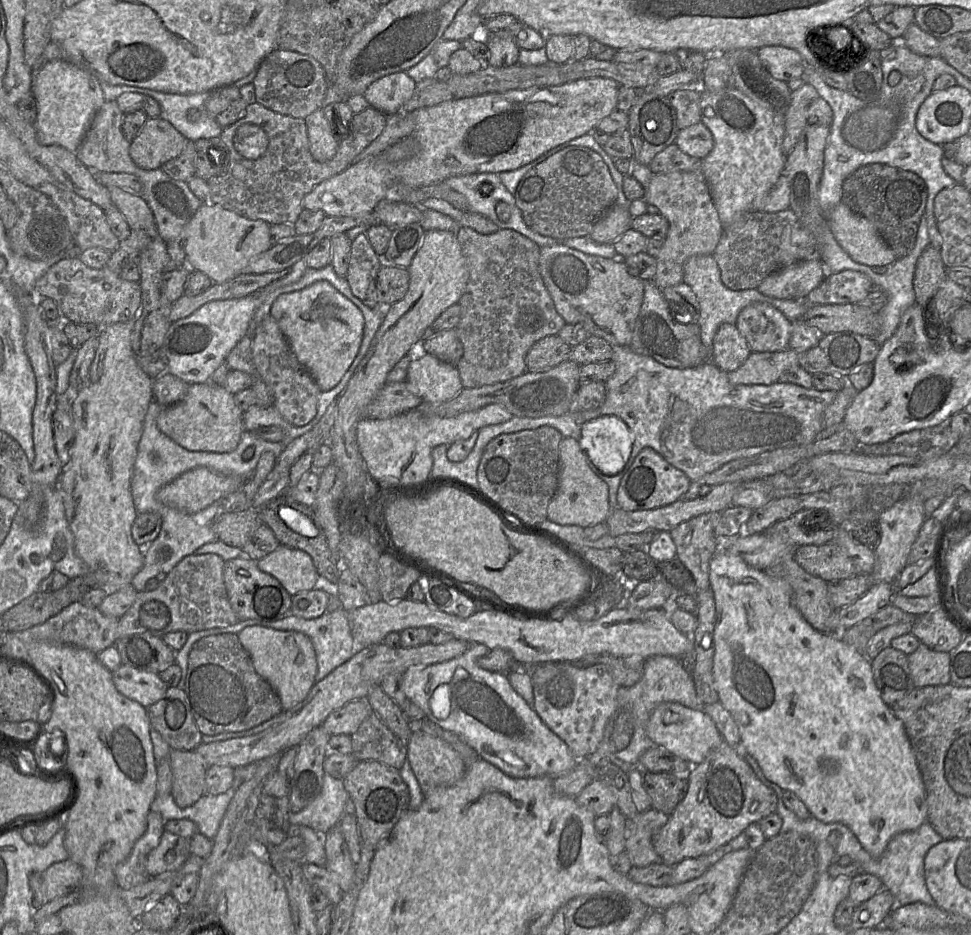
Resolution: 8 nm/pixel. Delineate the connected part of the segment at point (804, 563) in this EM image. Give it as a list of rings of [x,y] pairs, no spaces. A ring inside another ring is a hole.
[[[834,543],[800,546],[793,556],[807,573],[826,582],[838,582],[857,575],[857,568],[852,560]]]

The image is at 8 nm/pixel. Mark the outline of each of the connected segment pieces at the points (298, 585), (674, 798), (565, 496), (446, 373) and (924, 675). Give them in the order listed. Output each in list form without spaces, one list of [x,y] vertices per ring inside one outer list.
[[[283,545],[258,560],[257,565],[275,577],[291,596],[315,589],[320,577],[308,553]]]
[[[643,772],[642,786],[651,800],[651,808],[668,816],[684,798],[688,788],[685,775],[667,772]]]
[[[563,438],[560,443],[559,485],[548,506],[548,520],[559,525],[577,525],[587,528],[606,522],[609,514],[607,483],[591,468],[579,442],[573,438]]]
[[[421,344],[415,350],[405,381],[410,390],[426,402],[450,400],[463,389],[456,365],[421,351]]]
[[[923,643],[908,655],[908,665],[916,688],[951,683],[950,664],[949,652],[931,650]]]

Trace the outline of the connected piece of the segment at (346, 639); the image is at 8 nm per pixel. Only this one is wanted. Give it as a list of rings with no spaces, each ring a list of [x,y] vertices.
[[[340,607],[333,612],[325,612],[323,615],[315,619],[304,619],[296,616],[287,616],[276,621],[244,620],[227,627],[212,628],[188,633],[186,643],[175,654],[174,663],[177,664],[181,669],[181,678],[177,687],[182,690],[185,687],[188,670],[188,656],[195,642],[203,637],[212,635],[224,633],[238,634],[244,628],[250,626],[260,626],[278,631],[296,631],[308,636],[316,653],[317,674],[315,677],[315,683],[317,683],[328,676],[334,669],[347,662],[356,653],[356,646],[349,627],[347,613],[348,612],[346,612],[343,607]]]

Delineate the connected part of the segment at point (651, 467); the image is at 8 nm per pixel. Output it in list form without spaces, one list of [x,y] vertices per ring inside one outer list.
[[[646,447],[635,458],[620,482],[617,492],[618,508],[639,511],[670,505],[685,495],[691,483],[683,471],[671,465],[654,449]]]

